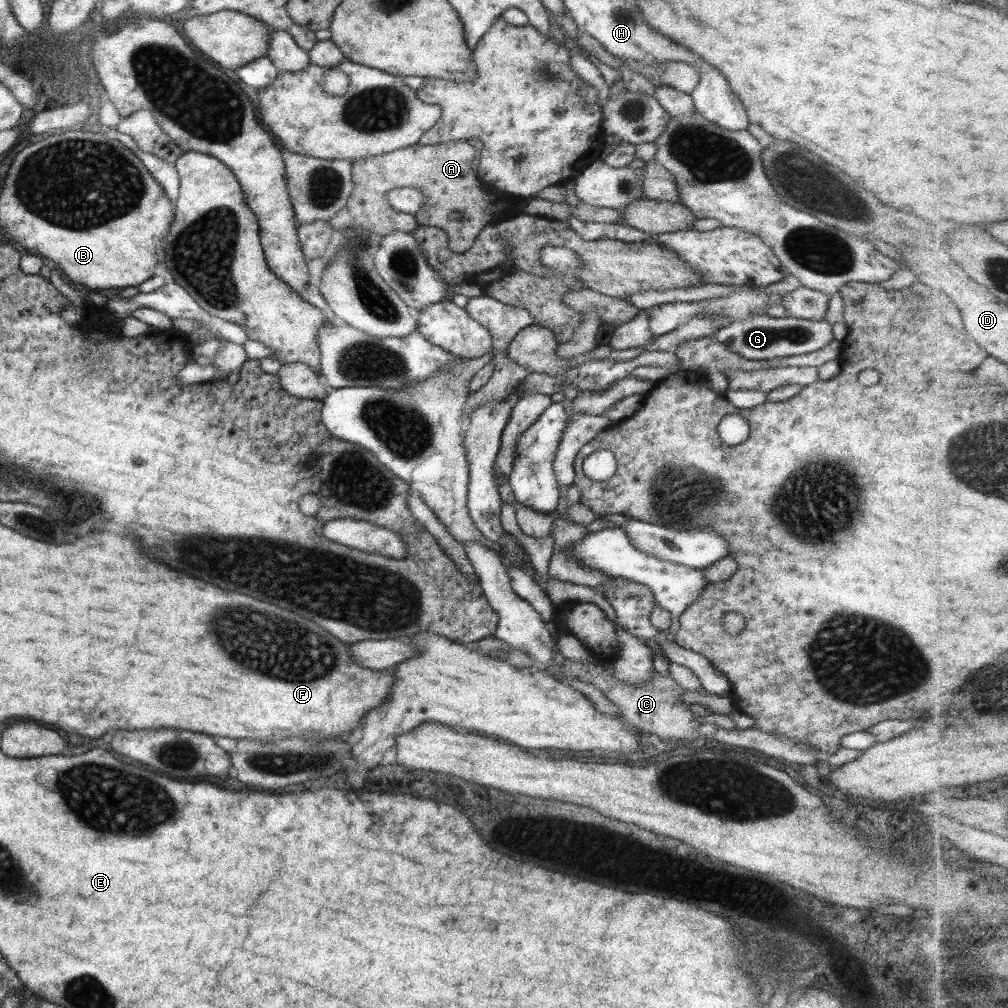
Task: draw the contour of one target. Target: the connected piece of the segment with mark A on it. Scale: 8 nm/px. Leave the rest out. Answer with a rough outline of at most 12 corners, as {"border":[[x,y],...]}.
{"border":[[466,140],[417,143],[351,163],[351,194],[328,223],[383,226],[384,194],[414,188],[418,226],[469,250],[521,214],[482,183]]}

